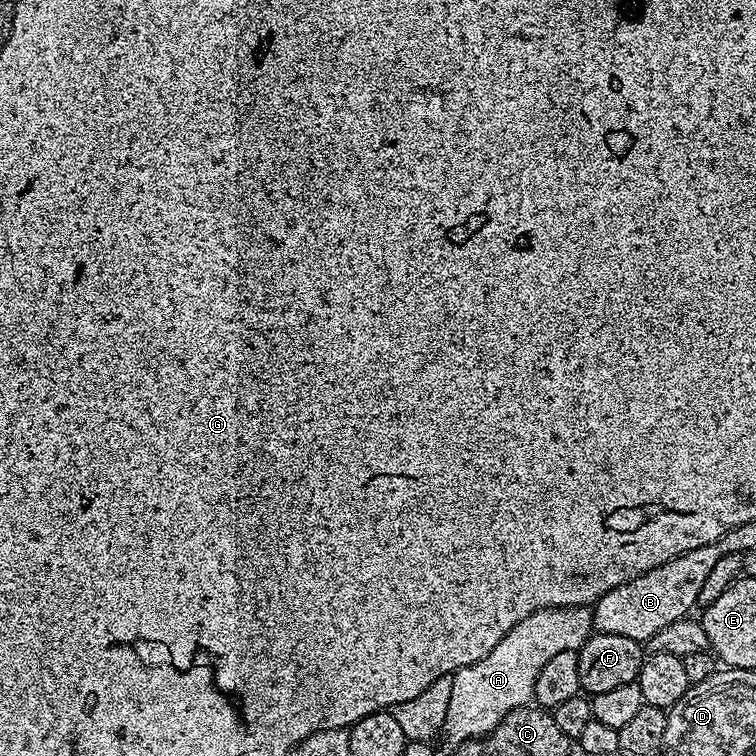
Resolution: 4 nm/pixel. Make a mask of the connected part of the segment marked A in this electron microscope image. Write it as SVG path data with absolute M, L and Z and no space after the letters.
M588 606L573 608L543 608L530 618L522 618L518 626L478 662L462 666L452 673L454 682L450 690L450 706L446 709L446 722L442 740L454 749L467 740L493 732L504 718L514 710L529 707L534 700L534 682L542 674L542 666L563 652L578 653L588 637L594 632L593 609Z

